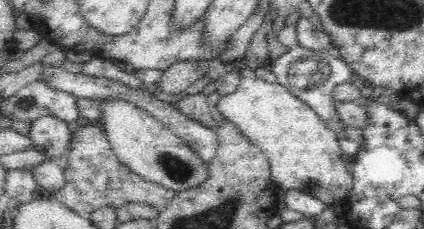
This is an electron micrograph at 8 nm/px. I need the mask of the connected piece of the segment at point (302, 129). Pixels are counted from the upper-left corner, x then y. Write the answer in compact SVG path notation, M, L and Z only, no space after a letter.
M248 68L240 84L216 102L216 110L266 155L273 189L307 192L326 206L344 199L353 185L353 178L346 168L347 159L338 146L336 133L285 86L274 79L260 78L254 71Z

